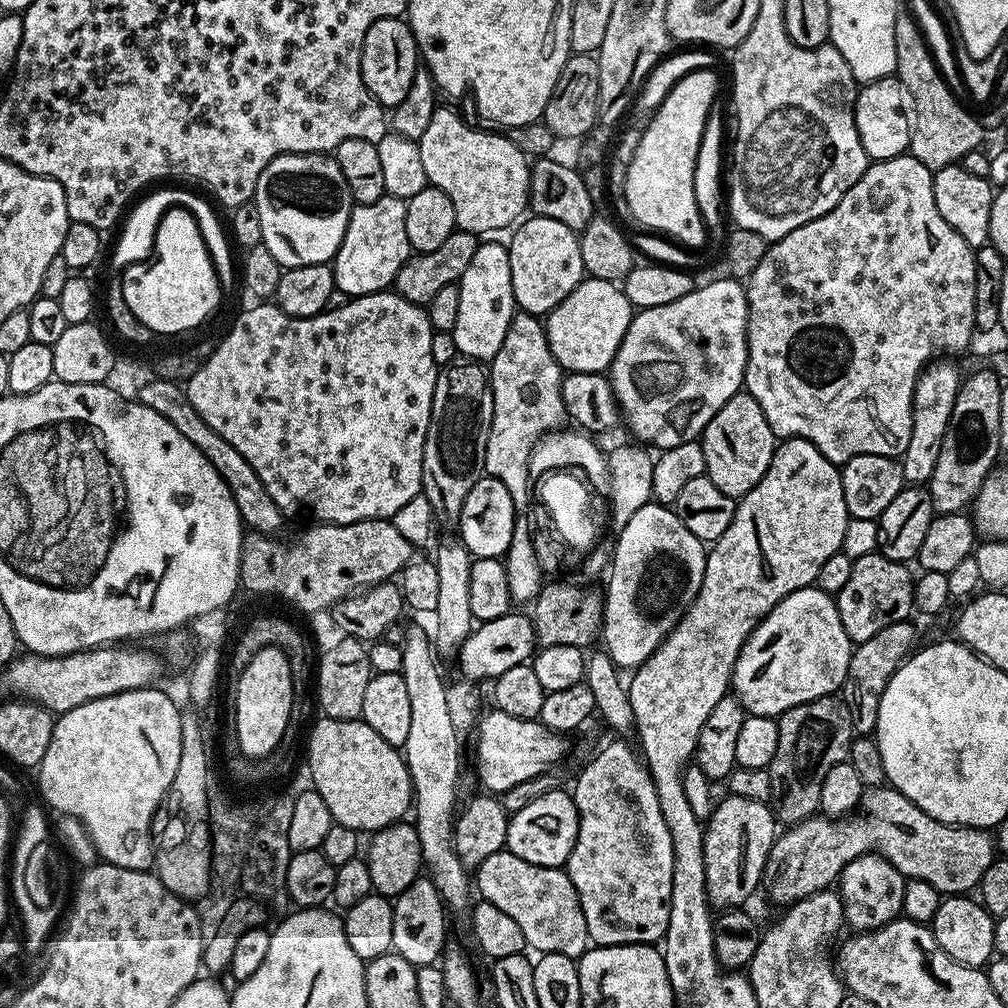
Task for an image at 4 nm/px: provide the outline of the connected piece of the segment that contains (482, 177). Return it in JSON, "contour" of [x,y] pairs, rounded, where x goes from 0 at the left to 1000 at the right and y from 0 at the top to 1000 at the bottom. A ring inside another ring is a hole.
{"contour":[[[435,105],[431,116],[427,117],[426,125],[423,125],[422,132],[419,133],[417,140],[414,140],[419,165],[422,166],[426,182],[446,196],[450,203],[455,229],[479,234],[484,230],[502,226],[510,219],[513,221],[519,215],[518,210],[523,209],[525,205],[527,178],[525,158],[503,134],[494,133],[466,127],[450,110]]]}

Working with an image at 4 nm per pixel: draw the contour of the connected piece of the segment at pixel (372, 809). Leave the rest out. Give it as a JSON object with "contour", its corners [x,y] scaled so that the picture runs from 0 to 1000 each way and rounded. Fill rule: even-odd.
{"contour":[[[317,712],[306,730],[306,766],[310,769],[309,781],[319,788],[319,796],[327,803],[330,814],[347,819],[358,827],[372,827],[379,821],[400,814],[411,798],[409,773],[401,751],[383,732],[356,714],[327,714]]]}

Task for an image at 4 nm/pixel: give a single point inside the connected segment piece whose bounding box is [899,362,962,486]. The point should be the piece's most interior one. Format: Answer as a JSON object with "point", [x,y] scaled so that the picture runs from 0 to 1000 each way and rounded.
{"point":[929,386]}

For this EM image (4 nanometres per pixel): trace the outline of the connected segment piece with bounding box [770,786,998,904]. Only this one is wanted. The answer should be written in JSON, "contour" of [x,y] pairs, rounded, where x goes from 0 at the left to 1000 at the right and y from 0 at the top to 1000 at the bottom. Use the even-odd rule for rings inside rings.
{"contour":[[[887,781],[862,782],[844,812],[836,815],[825,812],[803,812],[794,817],[785,818],[771,828],[764,850],[764,865],[770,868],[766,873],[766,889],[779,897],[798,893],[804,887],[818,884],[828,878],[833,864],[847,851],[869,846],[884,855],[902,873],[923,875],[923,879],[935,887],[960,887],[971,878],[974,867],[978,867],[984,854],[989,852],[990,837],[983,824],[936,817],[923,812],[923,808],[919,808]]]}

